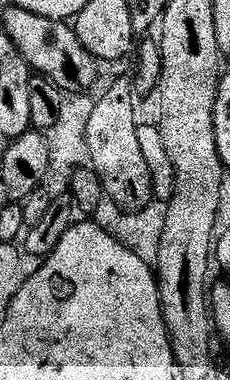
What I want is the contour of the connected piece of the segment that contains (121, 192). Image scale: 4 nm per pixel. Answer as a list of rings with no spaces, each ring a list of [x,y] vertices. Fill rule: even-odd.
[[[122,78],[114,82],[102,95],[98,94],[86,128],[89,165],[102,181],[105,197],[111,198],[124,211],[144,209],[155,201],[153,177],[148,172],[148,163],[140,148],[140,125],[134,111],[136,86],[133,81]]]

